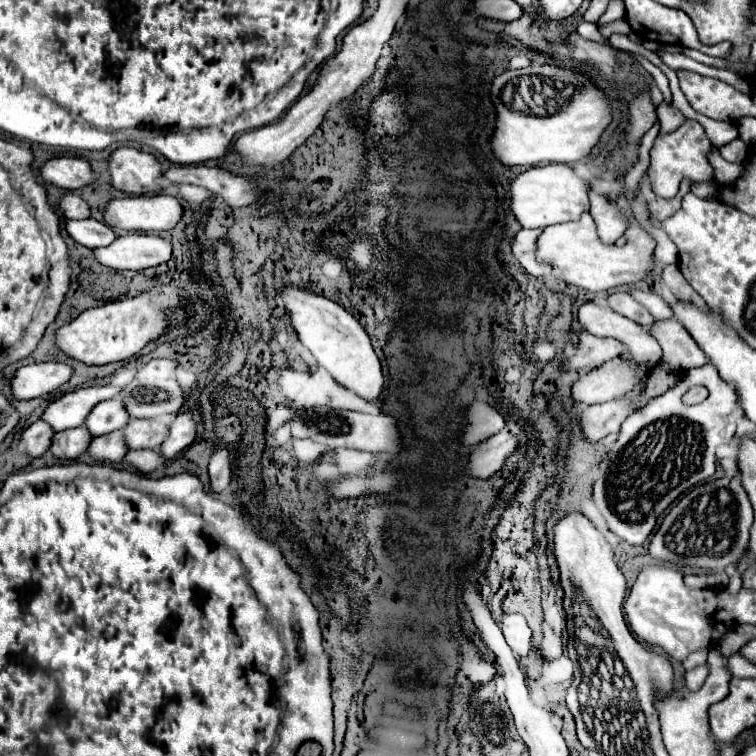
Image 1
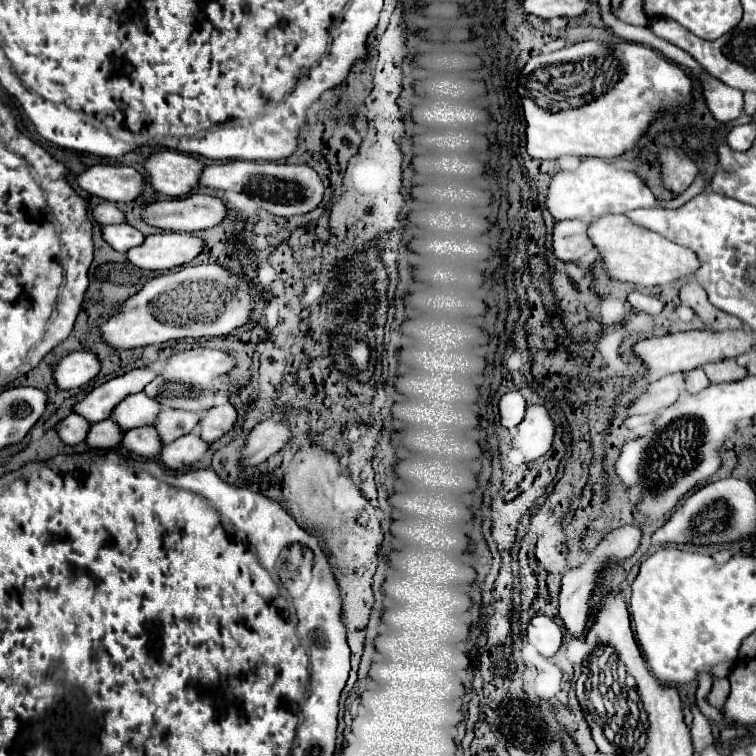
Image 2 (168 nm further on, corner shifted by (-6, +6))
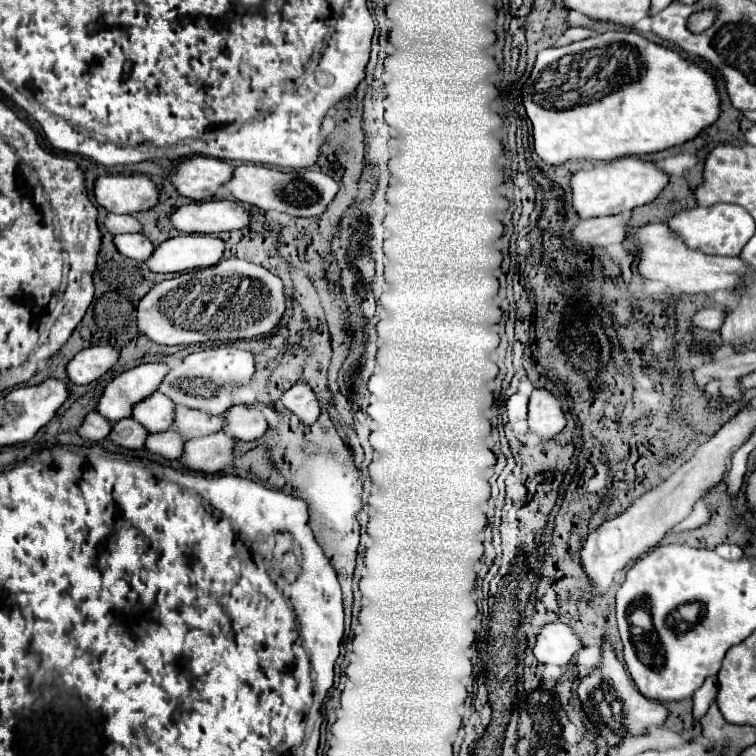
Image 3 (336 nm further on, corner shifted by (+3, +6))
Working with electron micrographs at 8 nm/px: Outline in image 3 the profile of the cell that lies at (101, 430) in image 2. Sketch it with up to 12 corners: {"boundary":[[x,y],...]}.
{"boundary":[[130,418],[112,424],[108,440],[140,450],[148,430]]}

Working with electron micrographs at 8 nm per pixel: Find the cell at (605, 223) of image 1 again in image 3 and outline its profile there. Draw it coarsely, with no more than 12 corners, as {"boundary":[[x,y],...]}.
{"boundary":[[738,204],[680,210],[664,224],[688,248],[734,256],[752,216]]}

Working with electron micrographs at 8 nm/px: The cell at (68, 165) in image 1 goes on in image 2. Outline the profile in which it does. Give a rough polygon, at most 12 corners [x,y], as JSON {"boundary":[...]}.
{"boundary":[[97,164],[77,184],[111,202],[135,202],[147,184],[131,166]]}

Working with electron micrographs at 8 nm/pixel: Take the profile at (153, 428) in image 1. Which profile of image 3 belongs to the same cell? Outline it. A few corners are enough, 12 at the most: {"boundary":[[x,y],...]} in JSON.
{"boundary":[[176,406],[172,428],[186,440],[222,430],[222,418]]}

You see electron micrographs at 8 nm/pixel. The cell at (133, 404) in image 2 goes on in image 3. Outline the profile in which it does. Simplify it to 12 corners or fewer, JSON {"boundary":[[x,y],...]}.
{"boundary":[[154,392],[132,406],[130,418],[148,432],[170,428],[174,402]]}

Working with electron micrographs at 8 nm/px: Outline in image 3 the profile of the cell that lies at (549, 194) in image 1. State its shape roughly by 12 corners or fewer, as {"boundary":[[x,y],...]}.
{"boundary":[[636,156],[570,178],[578,218],[652,202],[668,174]]}

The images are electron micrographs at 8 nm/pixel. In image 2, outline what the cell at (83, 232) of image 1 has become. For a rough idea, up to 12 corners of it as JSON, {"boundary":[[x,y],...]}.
{"boundary":[[129,224],[103,226],[103,238],[117,252],[143,244]]}

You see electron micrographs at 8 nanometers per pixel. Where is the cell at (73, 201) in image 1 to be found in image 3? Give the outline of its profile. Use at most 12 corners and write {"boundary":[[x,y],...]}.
{"boundary":[[108,214],[104,226],[110,234],[140,232],[130,214]]}

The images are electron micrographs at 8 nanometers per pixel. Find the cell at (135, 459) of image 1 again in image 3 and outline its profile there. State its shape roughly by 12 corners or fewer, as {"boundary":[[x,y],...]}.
{"boundary":[[224,432],[184,442],[178,462],[220,472],[236,442]]}

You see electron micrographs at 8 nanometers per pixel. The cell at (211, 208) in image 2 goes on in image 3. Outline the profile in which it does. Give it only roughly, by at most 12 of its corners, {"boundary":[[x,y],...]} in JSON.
{"boundary":[[204,200],[168,216],[178,232],[218,234],[244,228],[240,202]]}

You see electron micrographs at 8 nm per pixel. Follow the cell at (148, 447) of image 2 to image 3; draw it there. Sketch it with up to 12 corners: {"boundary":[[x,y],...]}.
{"boundary":[[174,430],[148,434],[144,448],[166,460],[182,454]]}

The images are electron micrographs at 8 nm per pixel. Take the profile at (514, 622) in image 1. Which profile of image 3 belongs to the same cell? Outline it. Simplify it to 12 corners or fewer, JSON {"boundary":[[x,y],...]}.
{"boundary":[[546,624],[534,656],[566,666],[580,640],[566,624]]}

